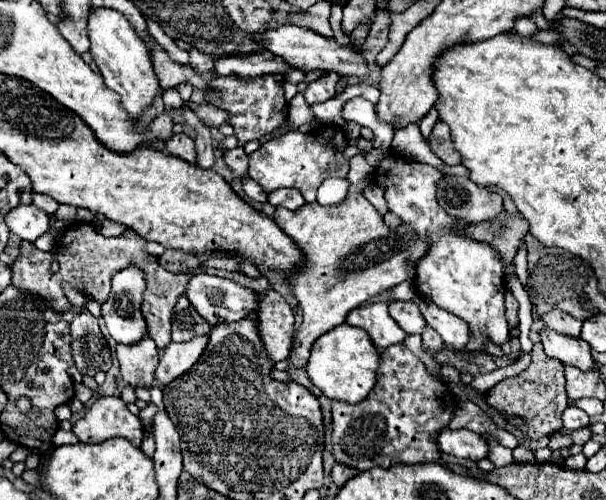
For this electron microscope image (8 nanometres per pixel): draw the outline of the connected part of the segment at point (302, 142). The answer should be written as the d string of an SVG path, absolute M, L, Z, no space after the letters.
M317 128L307 134L293 130L269 140L249 156L249 176L261 184L267 194L277 188L297 188L307 202L315 202L317 188L325 178L343 178L349 172L349 162L343 158L343 150L347 148L345 140L343 128Z

